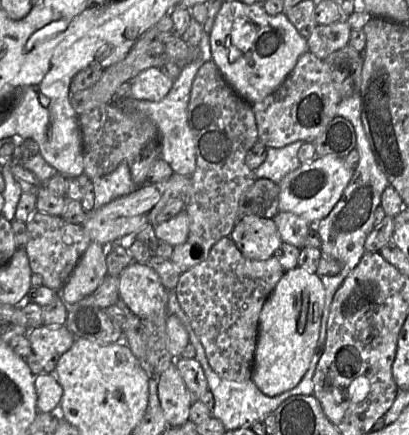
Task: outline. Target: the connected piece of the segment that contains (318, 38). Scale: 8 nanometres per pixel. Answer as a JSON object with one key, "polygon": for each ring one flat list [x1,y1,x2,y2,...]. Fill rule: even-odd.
{"polygon":[[346,19,328,25,317,24,307,38,309,51,320,59,349,43,351,27]]}

